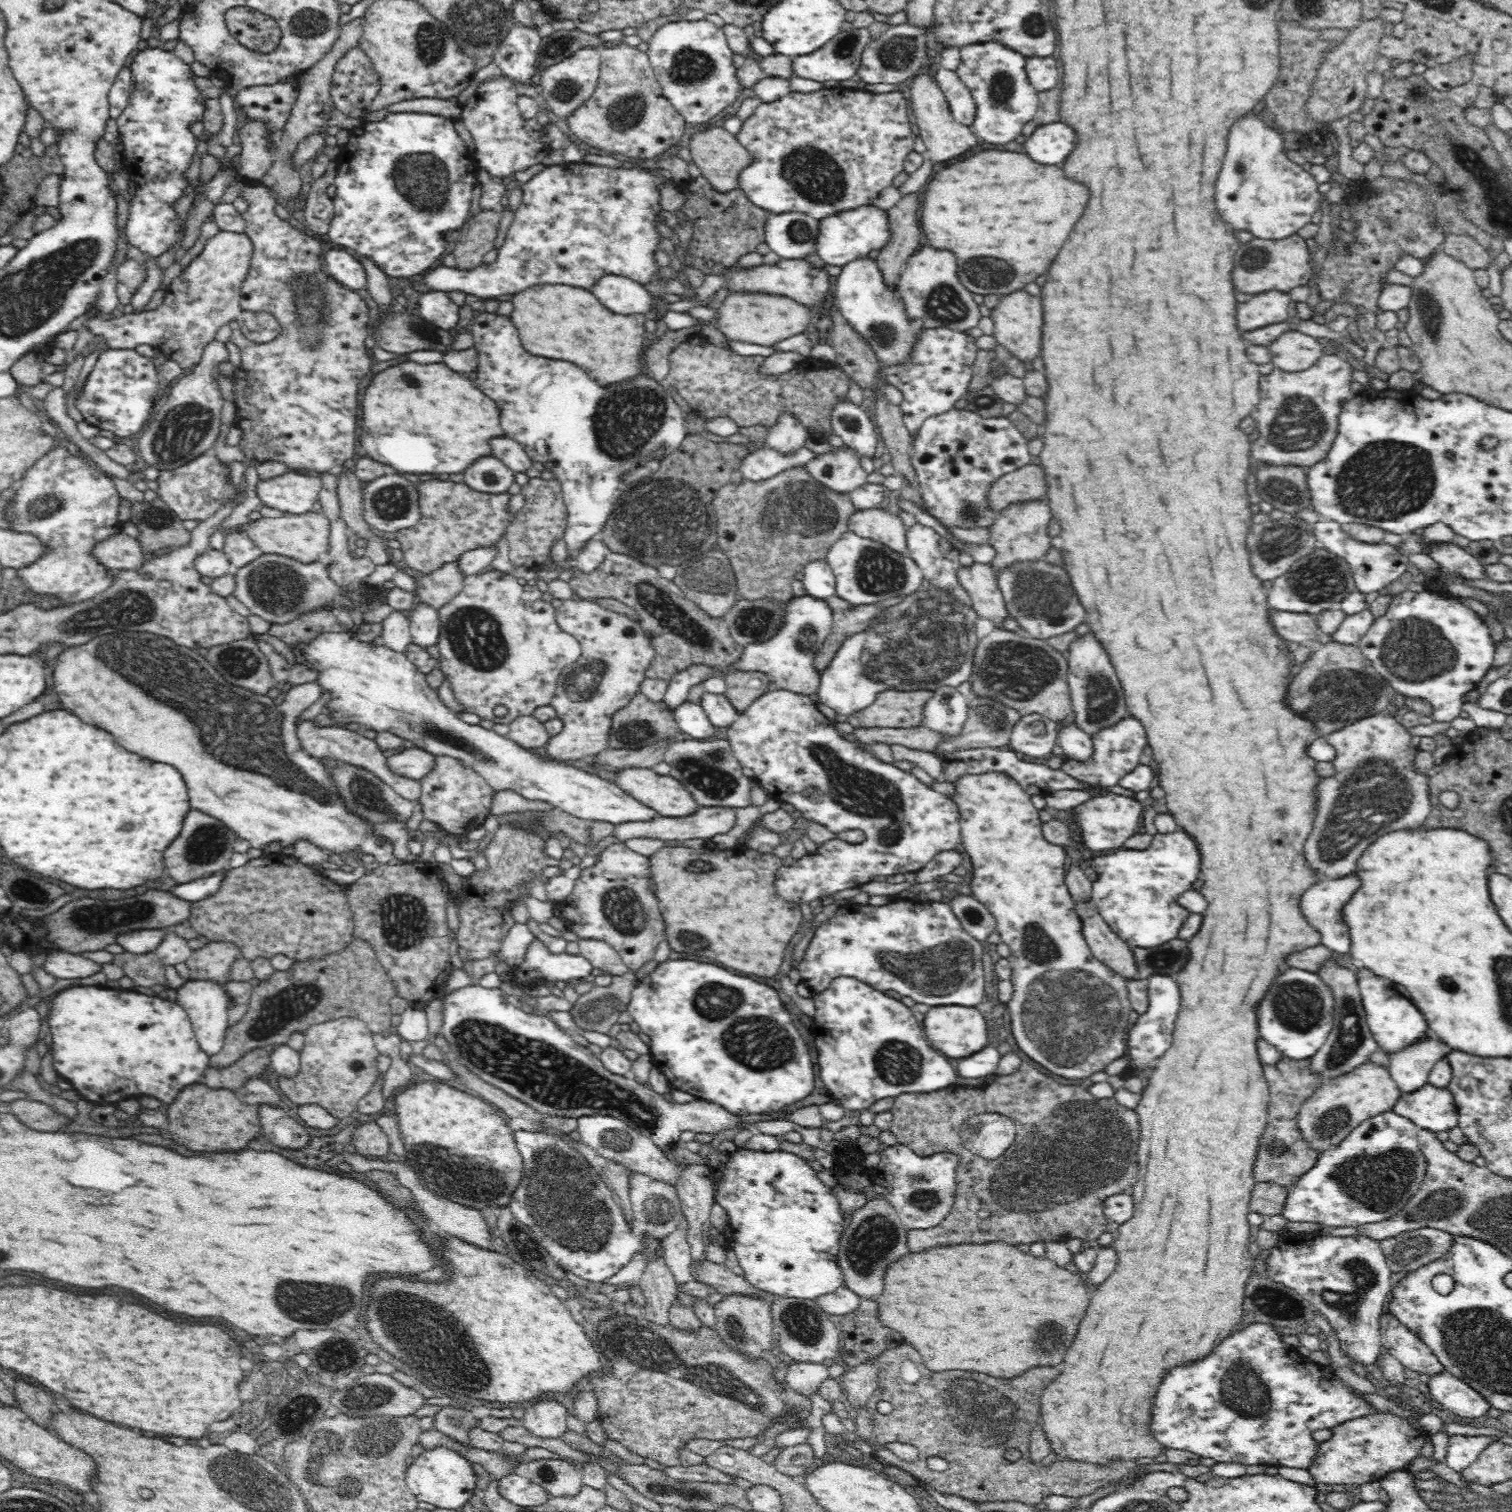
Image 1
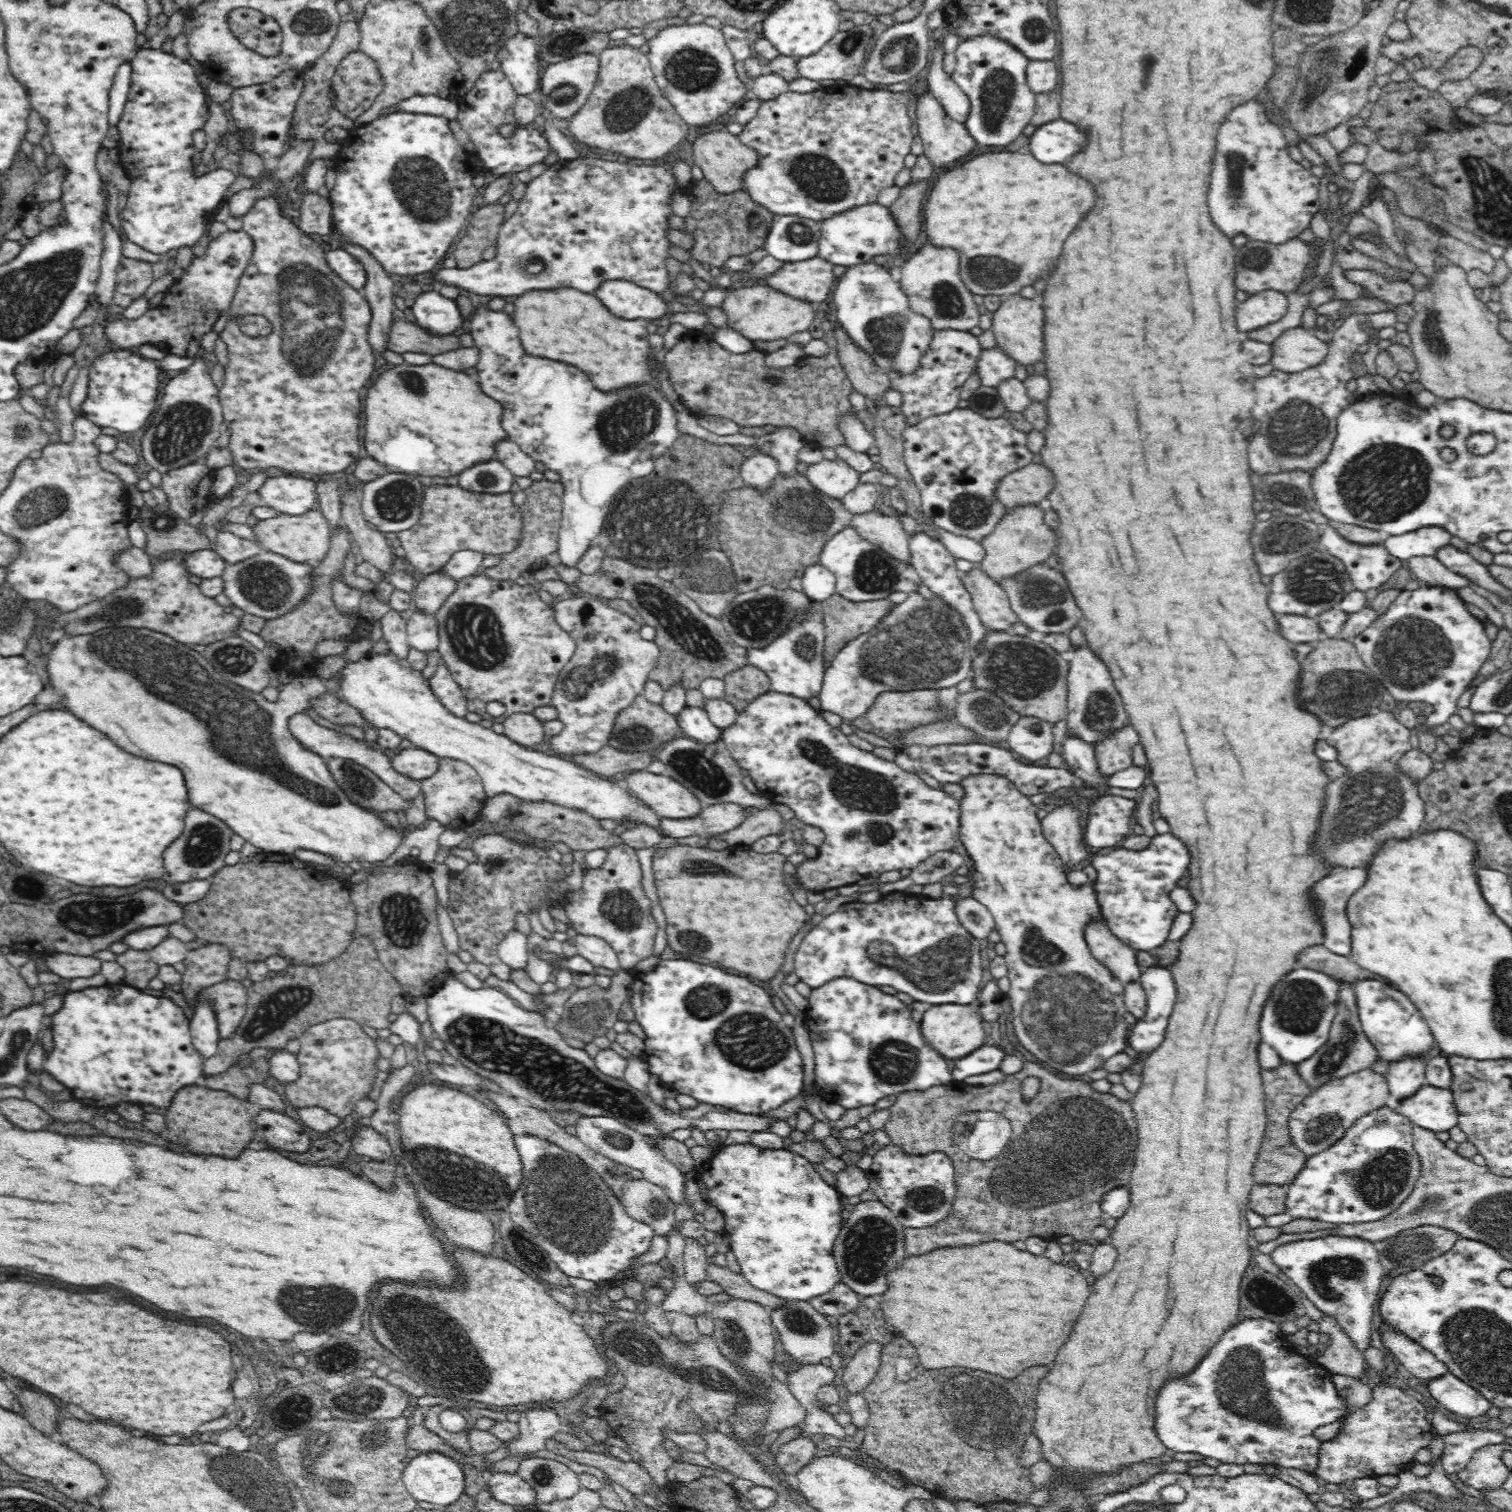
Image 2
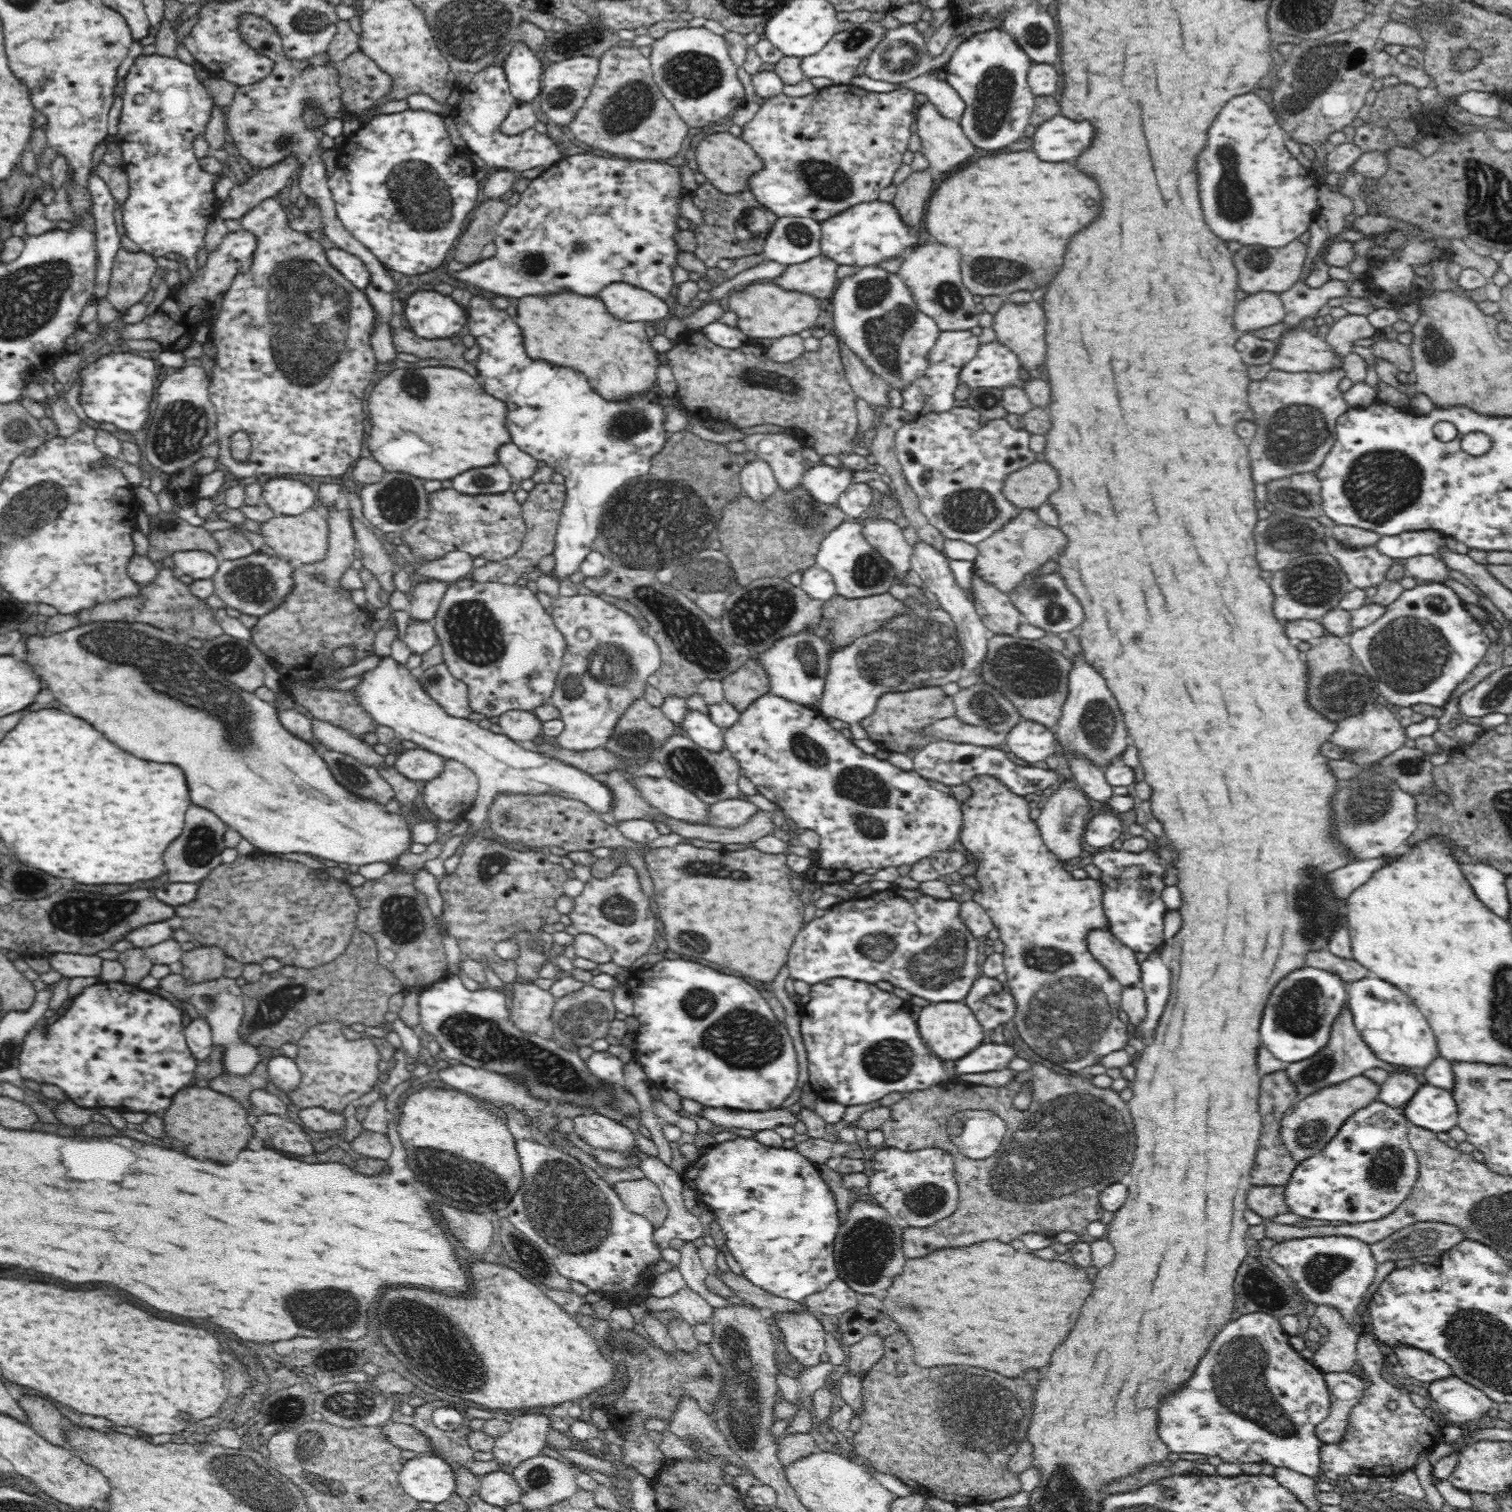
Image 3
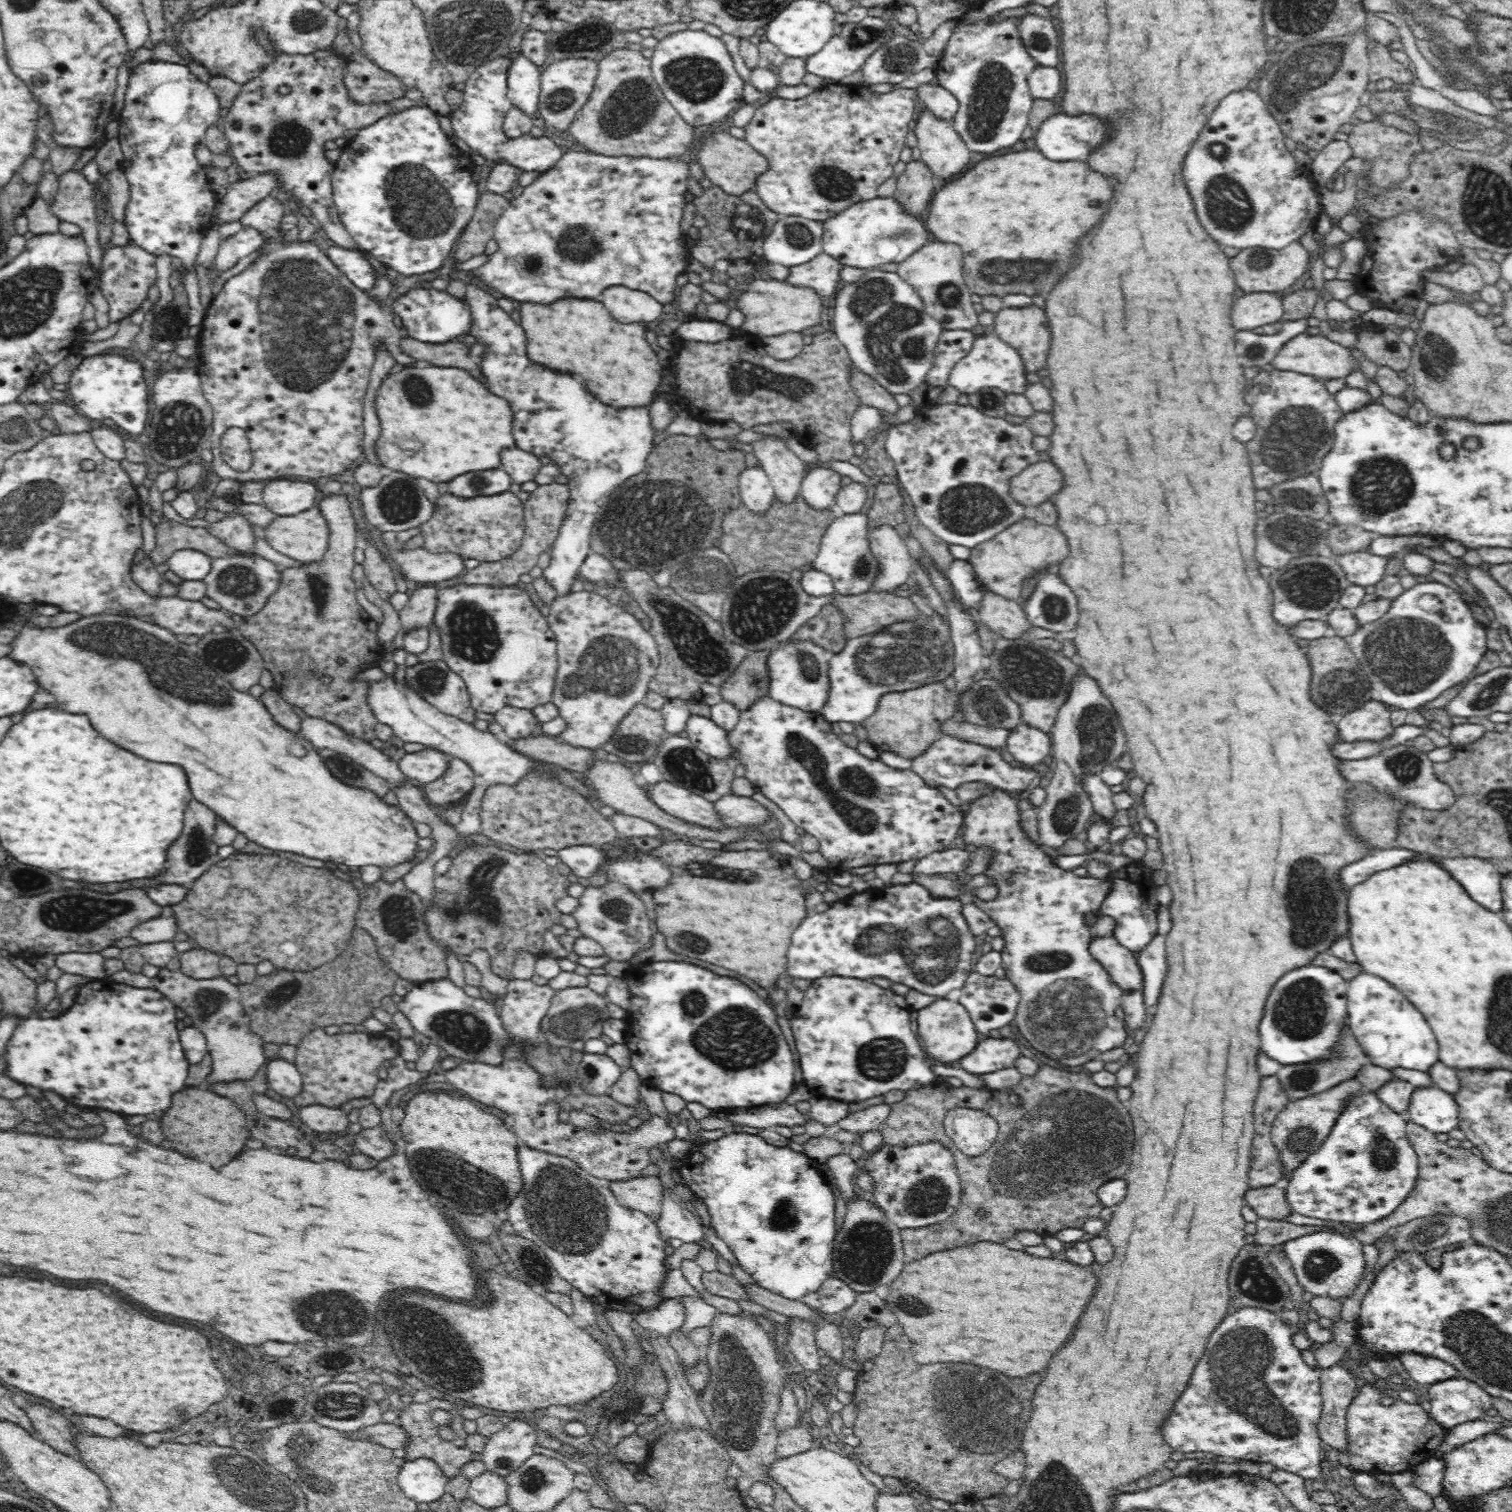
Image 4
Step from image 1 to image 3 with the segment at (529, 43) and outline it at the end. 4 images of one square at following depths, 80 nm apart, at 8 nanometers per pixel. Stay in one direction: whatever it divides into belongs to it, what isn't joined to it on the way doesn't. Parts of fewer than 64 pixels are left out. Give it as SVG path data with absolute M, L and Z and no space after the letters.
M521 40L514 42L503 66L511 97L520 105L536 105L545 62L537 54L531 54L531 49Z

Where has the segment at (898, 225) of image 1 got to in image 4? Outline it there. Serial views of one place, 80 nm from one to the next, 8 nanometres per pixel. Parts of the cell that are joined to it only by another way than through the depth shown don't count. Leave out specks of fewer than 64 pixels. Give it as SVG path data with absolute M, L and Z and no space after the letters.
M910 158L906 162L906 170L897 178L897 188L893 196L901 199L913 214L920 214L928 206L936 188L942 184L944 182L934 180L933 173L922 159Z

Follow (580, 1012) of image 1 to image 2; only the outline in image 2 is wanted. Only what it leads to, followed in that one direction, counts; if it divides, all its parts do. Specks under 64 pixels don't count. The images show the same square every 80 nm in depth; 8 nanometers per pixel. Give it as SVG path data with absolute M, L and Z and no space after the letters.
M620 970L611 976L611 983L606 988L592 985L574 991L559 1010L562 1021L556 1026L558 1032L566 1038L579 1039L586 1044L591 1043L595 1037L610 1035L612 1027L619 1020L618 1013L622 1005L629 1000L632 978L632 971Z

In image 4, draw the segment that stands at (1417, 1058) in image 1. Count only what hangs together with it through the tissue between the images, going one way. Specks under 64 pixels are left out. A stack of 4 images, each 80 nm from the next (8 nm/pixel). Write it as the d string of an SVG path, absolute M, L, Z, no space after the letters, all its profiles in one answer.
M1396 1079L1377 1091L1359 1085L1339 1100L1338 1114L1330 1133L1323 1144L1293 1170L1285 1189L1285 1197L1294 1214L1364 1226L1384 1221L1406 1200L1419 1177L1419 1158L1406 1133L1410 1096L1414 1089L1410 1083Z

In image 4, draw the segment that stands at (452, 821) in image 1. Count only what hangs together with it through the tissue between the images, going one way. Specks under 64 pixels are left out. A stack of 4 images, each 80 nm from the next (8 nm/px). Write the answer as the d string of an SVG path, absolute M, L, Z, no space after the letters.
M453 759L453 763L454 770L448 770L438 781L423 785L428 800L437 809L460 801L475 786L474 773L469 771L468 762L465 759Z

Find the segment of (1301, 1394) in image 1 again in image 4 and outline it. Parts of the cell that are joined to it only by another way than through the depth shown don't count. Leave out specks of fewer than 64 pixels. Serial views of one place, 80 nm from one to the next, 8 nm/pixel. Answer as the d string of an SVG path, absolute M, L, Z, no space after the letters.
M1242 1306L1242 1308L1236 1308L1234 1312L1226 1314L1222 1318L1222 1322L1210 1334L1208 1344L1206 1344L1206 1352L1196 1362L1196 1368L1194 1368L1194 1374L1190 1378L1188 1388L1182 1392L1182 1396L1174 1404L1174 1410L1172 1410L1170 1418L1166 1420L1166 1426L1164 1426L1164 1438L1166 1438L1166 1442L1170 1442L1174 1450L1182 1452L1196 1452L1200 1450L1239 1460L1251 1460L1259 1463L1270 1462L1270 1464L1273 1464L1278 1469L1294 1474L1306 1482L1322 1476L1325 1467L1322 1462L1324 1442L1317 1432L1317 1424L1321 1417L1320 1383L1318 1383L1319 1369L1310 1367L1302 1359L1302 1354L1300 1353L1302 1348L1295 1343L1294 1339L1296 1334L1300 1332L1302 1332L1301 1325L1294 1326L1294 1324L1290 1324L1290 1322L1286 1322L1284 1318L1280 1317L1279 1312L1272 1312L1271 1310L1266 1310L1264 1307Z

